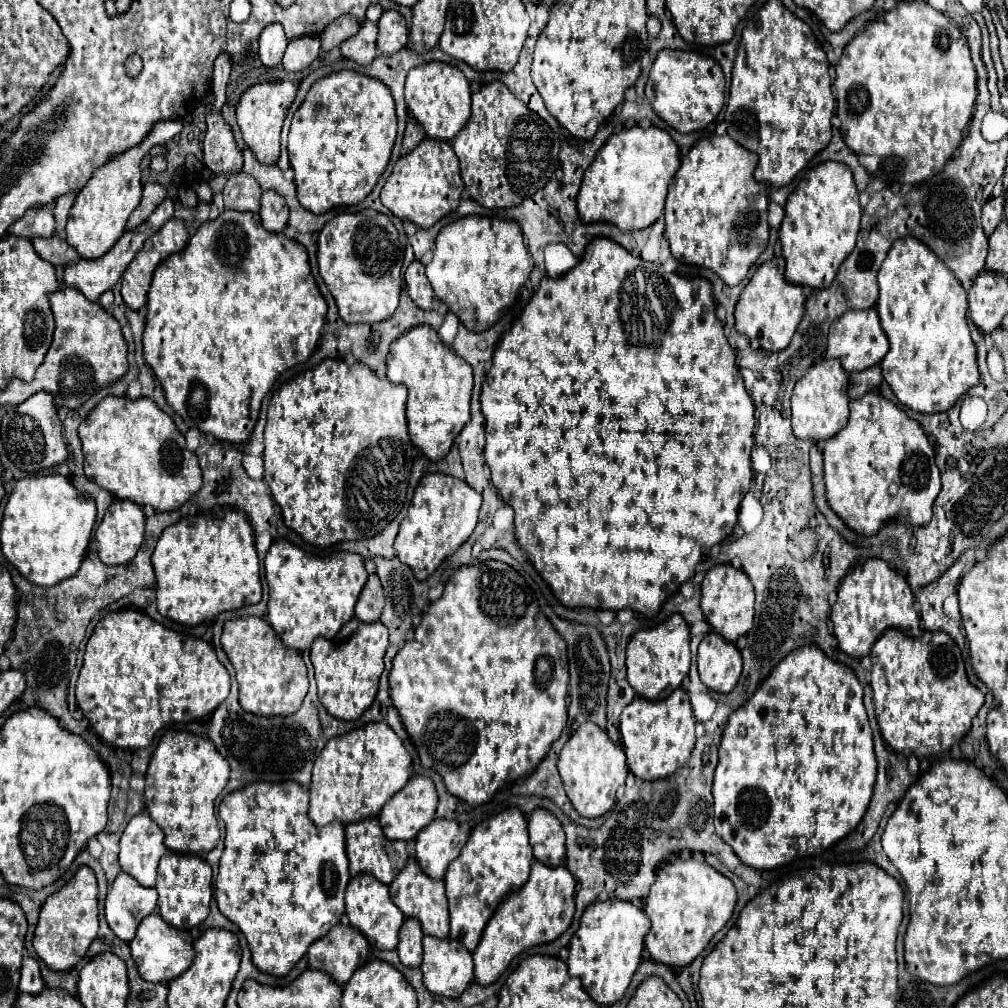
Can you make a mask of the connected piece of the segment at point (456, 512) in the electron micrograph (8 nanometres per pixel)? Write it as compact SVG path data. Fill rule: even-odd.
M426 474L414 492L408 516L400 522L400 532L394 542L396 556L414 570L418 580L426 580L474 532L480 506L482 496L464 480L448 474Z

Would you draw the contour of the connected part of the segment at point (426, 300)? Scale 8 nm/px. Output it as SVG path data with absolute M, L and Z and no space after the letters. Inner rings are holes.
M414 260L408 266L408 270L404 274L404 280L406 280L406 288L408 288L410 298L420 308L430 308L432 306L432 298L434 298L434 290L432 290L430 280L424 274L424 264L420 260Z

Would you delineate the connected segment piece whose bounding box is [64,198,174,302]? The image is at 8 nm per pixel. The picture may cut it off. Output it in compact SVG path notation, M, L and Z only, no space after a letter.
M166 198L166 200L156 208L156 212L154 212L144 224L140 224L140 228L126 230L126 232L122 234L122 238L114 244L114 248L112 248L110 252L106 252L102 258L96 258L96 260L78 260L76 264L70 264L70 266L64 270L64 282L70 284L70 286L74 286L74 288L78 288L88 300L98 302L100 294L106 292L106 290L110 290L110 288L120 280L122 272L124 272L126 266L132 262L134 254L142 248L144 240L150 238L150 236L152 236L164 222L168 222L172 216L174 216L174 202L172 202L170 198Z

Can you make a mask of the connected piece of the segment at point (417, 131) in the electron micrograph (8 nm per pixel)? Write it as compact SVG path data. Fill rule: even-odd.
M408 116L406 132L404 132L404 140L402 140L402 150L404 150L404 152L410 152L422 138L424 138L422 126L418 124L418 120L416 120L414 116Z

